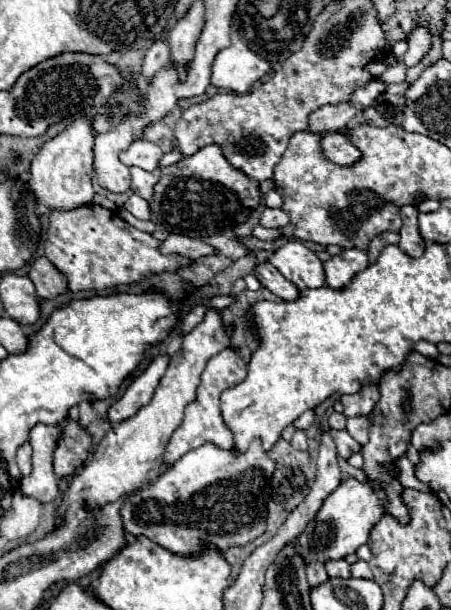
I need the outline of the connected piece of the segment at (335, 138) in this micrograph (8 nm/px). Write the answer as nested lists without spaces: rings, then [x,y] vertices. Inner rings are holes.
[[[327,133],[321,141],[321,147],[323,147],[323,153],[331,161],[337,161],[339,165],[351,165],[353,161],[359,159],[357,149],[353,149],[349,139],[341,133]]]

